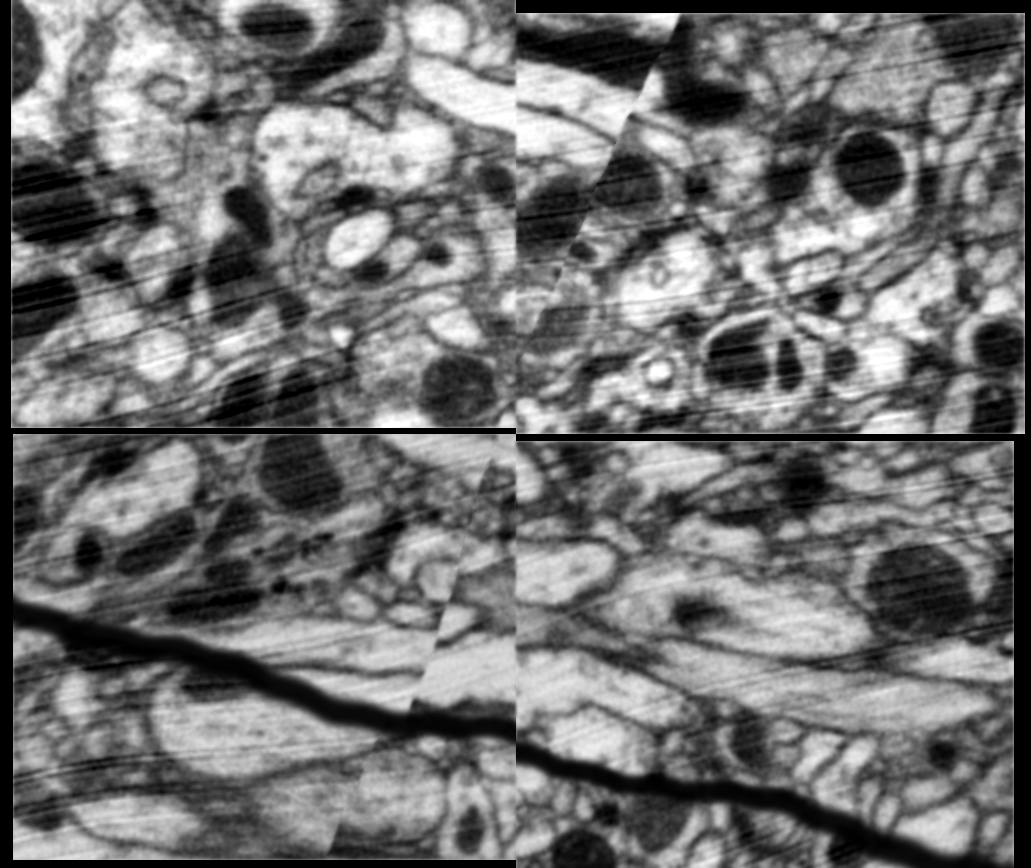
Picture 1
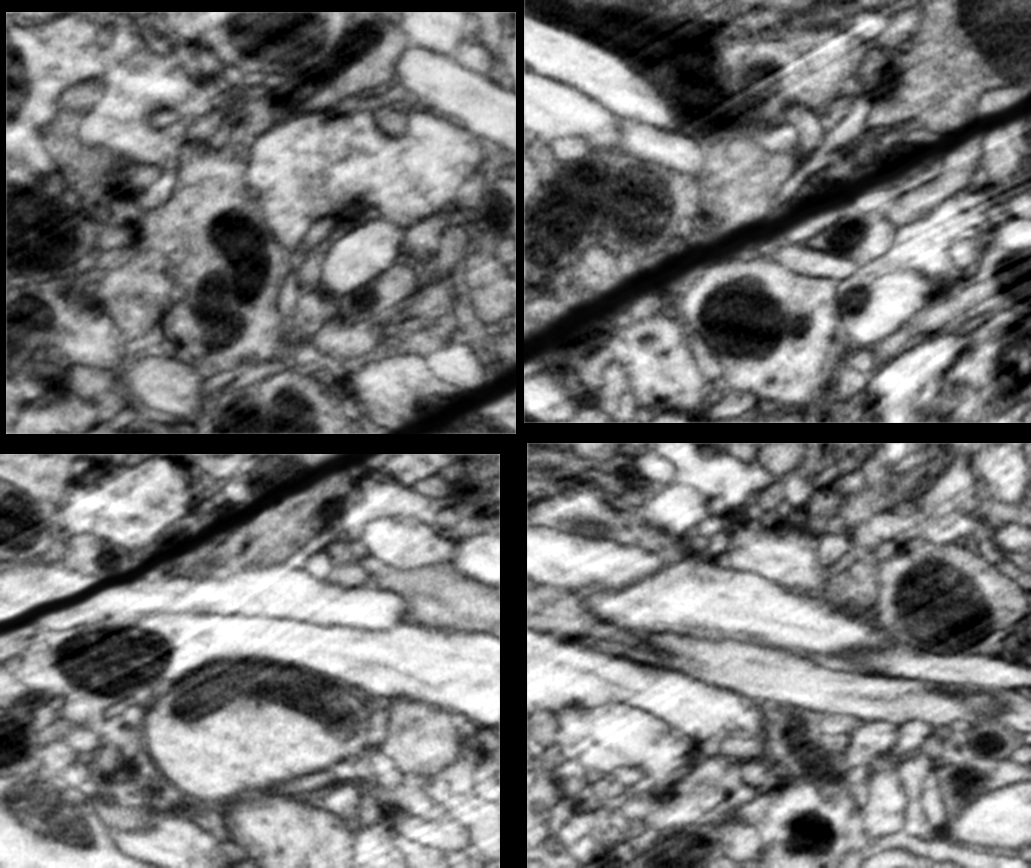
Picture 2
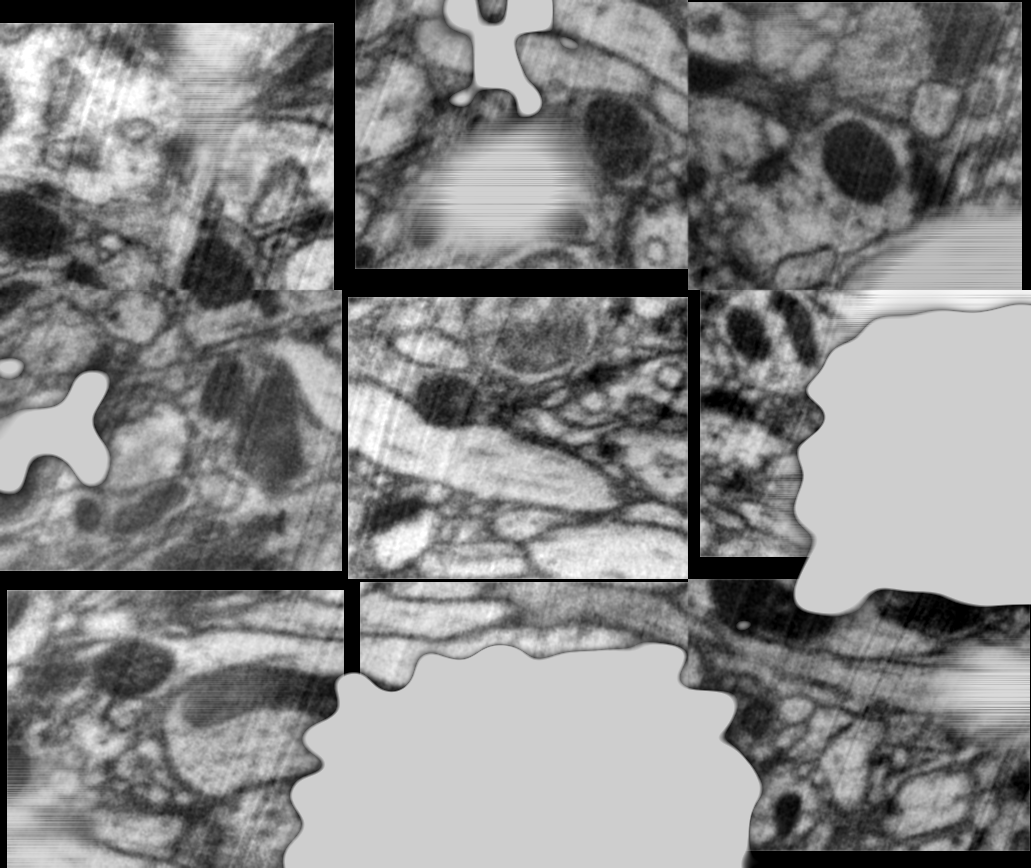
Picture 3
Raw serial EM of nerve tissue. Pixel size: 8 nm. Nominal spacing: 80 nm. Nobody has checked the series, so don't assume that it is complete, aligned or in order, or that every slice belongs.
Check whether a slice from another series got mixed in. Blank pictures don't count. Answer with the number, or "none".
none

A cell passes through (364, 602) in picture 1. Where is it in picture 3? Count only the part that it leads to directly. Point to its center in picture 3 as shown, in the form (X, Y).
(324, 563)

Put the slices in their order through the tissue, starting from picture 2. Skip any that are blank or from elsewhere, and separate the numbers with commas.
2, 1, 3

